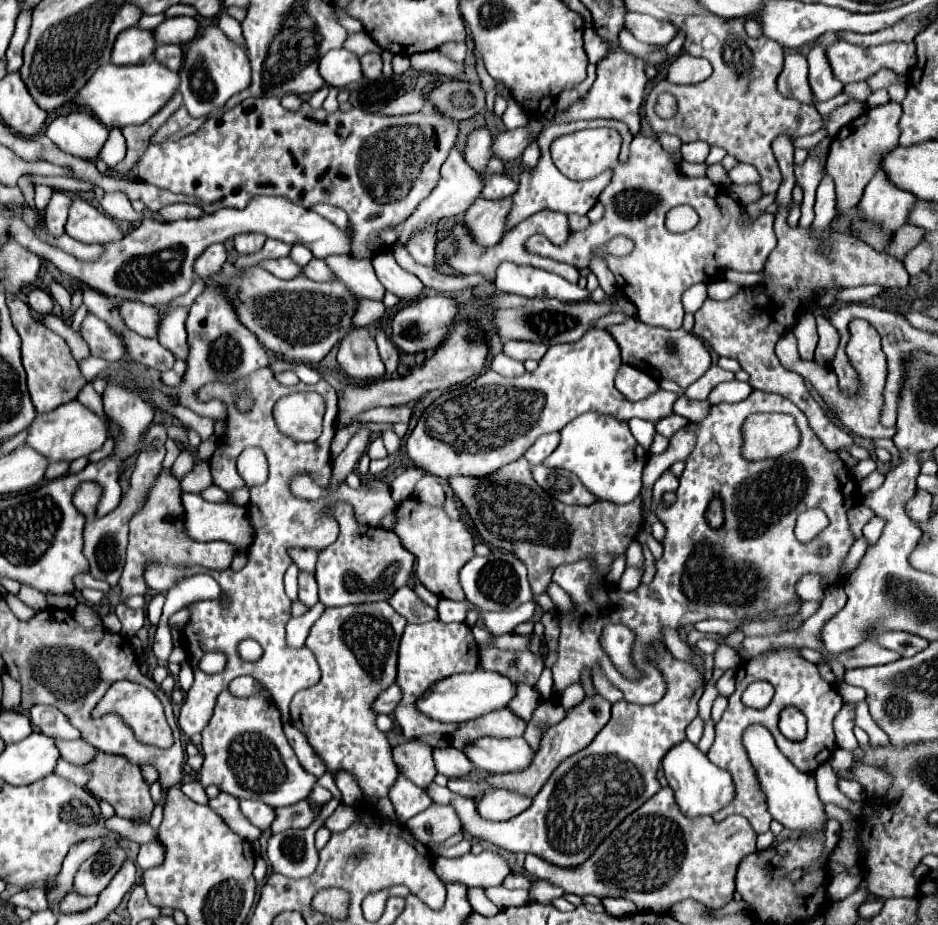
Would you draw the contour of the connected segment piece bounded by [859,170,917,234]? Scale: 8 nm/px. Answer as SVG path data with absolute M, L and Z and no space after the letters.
M879 170L865 188L859 202L859 210L867 220L877 222L885 232L895 232L907 224L907 216L913 210L917 198L905 190L899 190L883 170Z

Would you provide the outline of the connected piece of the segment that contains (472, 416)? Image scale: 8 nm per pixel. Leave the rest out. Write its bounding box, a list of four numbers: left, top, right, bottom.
[405,330,677,480]

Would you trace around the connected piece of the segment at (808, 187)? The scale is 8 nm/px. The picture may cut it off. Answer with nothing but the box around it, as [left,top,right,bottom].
[795,158,823,228]

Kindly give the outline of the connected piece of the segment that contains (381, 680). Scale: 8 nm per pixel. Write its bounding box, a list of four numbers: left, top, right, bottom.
[290,602,407,798]

